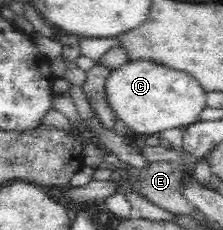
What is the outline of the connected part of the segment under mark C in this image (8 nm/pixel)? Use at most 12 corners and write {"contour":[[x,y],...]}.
{"contour":[[151,59],[105,81],[131,135],[197,123],[206,91]]}

